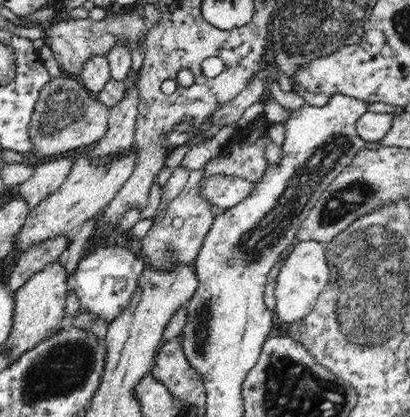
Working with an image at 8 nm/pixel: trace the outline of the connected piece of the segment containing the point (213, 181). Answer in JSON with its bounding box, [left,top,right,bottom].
[197,174,254,211]

